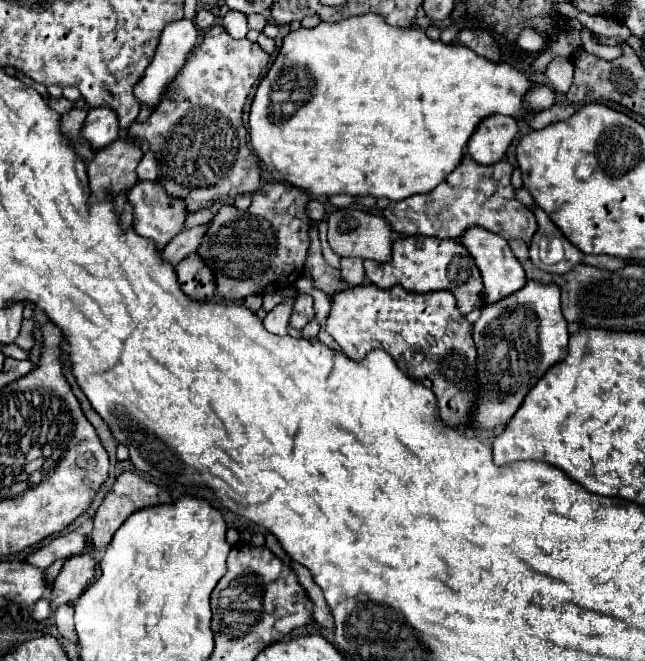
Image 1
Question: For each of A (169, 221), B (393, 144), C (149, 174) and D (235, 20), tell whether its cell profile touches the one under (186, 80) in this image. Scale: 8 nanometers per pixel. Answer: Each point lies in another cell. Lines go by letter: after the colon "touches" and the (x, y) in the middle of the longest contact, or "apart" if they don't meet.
A: touches (172, 196)
B: touches (253, 151)
C: touches (156, 163)
D: touches (230, 34)

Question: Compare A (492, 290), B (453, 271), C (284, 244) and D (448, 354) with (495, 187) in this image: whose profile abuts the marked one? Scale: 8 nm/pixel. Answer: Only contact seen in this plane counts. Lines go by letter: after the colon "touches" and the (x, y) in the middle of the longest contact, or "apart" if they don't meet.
A: touches (484, 229)
B: touches (430, 236)
C: apart
D: apart

